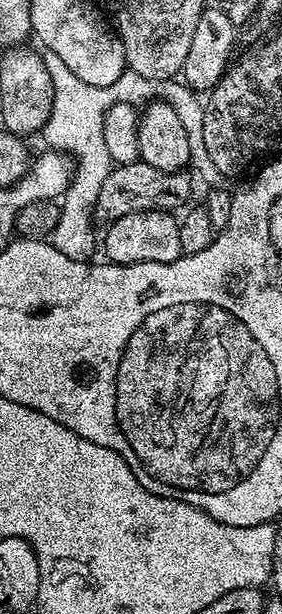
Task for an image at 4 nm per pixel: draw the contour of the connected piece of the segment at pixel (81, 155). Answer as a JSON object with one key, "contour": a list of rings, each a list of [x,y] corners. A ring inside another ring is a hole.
{"contour":[[[44,52],[42,54],[45,67],[53,81],[53,109],[50,110],[49,121],[43,126],[41,137],[45,139],[46,146],[52,150],[61,151],[73,158],[73,172],[70,185],[61,197],[57,228],[51,234],[49,242],[59,253],[64,254],[71,261],[78,263],[90,262],[98,252],[99,243],[97,235],[93,233],[91,219],[97,197],[100,196],[101,186],[105,183],[112,169],[109,149],[105,146],[104,115],[115,103],[142,104],[154,100],[157,96],[162,102],[170,105],[185,126],[190,143],[190,166],[199,173],[200,177],[212,187],[222,182],[223,176],[217,170],[205,146],[203,125],[205,108],[202,100],[185,83],[180,80],[151,80],[143,78],[133,70],[123,72],[121,79],[112,86],[88,85],[81,78],[74,76],[69,65],[57,54]],[[161,92],[161,95],[157,95]]]}

